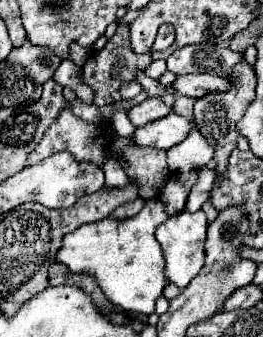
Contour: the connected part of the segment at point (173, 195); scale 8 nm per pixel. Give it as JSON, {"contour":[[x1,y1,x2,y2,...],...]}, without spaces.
{"contour":[[190,171,190,173,176,173,174,177,168,179,168,183,164,185,164,205,168,207,168,215,176,215,184,209,186,197,188,197,196,177,198,177,198,173]]}

